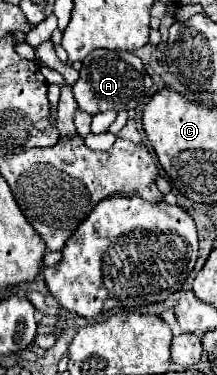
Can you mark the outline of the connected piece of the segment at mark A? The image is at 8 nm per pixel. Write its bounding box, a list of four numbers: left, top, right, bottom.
[73,50,153,114]

